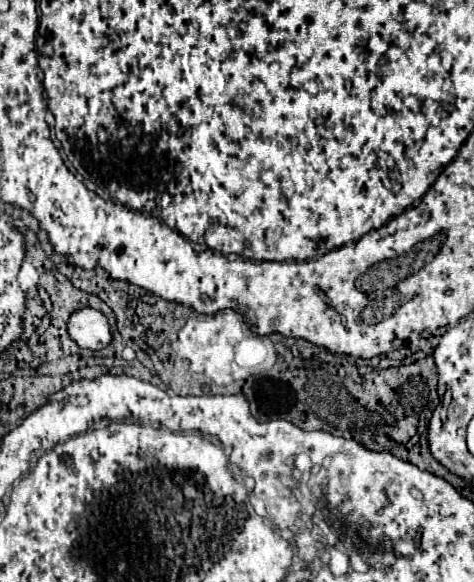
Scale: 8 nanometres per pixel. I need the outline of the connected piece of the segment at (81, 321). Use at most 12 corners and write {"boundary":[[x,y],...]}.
{"boundary":[[101,311],[69,317],[69,335],[83,349],[105,349],[113,335]]}

